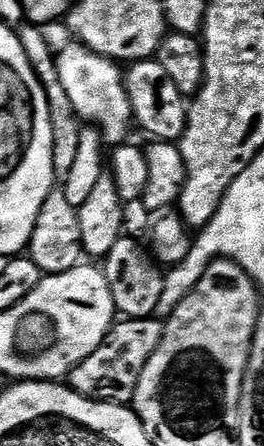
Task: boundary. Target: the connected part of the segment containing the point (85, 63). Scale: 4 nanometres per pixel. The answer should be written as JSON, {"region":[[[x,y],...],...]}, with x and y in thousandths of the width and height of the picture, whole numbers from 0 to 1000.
{"region":[[[292,90],[269,96],[269,103],[216,114],[212,132],[227,186],[242,188],[288,256],[314,276],[367,285],[405,321],[473,321],[477,298],[489,296],[492,283],[500,287],[504,244],[489,233],[470,166],[451,141],[424,130],[352,121],[330,103]]]}

